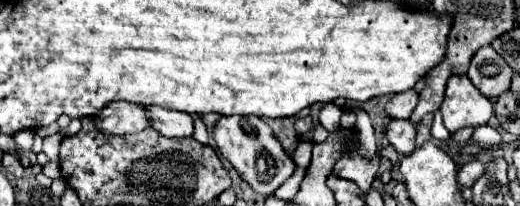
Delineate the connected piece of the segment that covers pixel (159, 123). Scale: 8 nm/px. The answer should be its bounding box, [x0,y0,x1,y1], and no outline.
[146,107,194,137]

